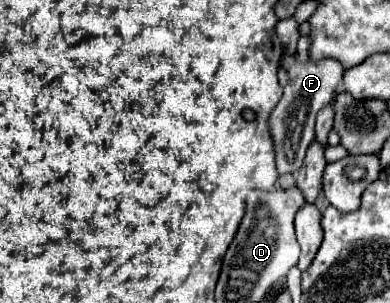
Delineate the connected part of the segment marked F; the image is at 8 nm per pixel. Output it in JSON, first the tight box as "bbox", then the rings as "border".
{"bbox":[269,55,343,173],"border":[[[285,55],[281,59],[281,67],[289,73],[289,83],[283,89],[283,97],[279,99],[277,107],[269,115],[269,131],[273,137],[275,161],[279,173],[295,173],[303,165],[303,155],[309,143],[315,139],[315,117],[321,107],[325,107],[341,81],[343,67],[339,67],[333,59],[323,59],[323,63],[301,63],[295,57]]]}

